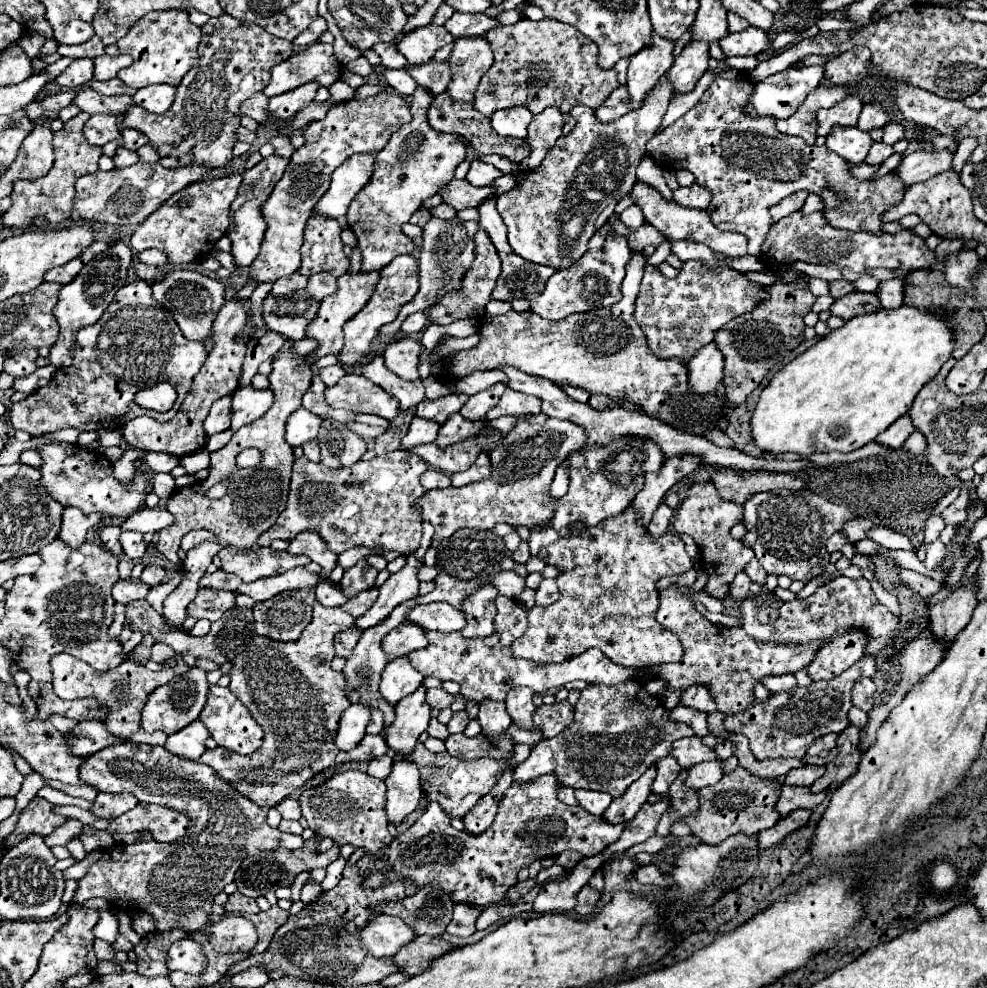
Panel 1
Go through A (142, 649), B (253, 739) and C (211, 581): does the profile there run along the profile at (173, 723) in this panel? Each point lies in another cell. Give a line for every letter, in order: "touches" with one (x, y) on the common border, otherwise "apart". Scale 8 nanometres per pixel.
A: apart
B: touches (205, 701)
C: apart

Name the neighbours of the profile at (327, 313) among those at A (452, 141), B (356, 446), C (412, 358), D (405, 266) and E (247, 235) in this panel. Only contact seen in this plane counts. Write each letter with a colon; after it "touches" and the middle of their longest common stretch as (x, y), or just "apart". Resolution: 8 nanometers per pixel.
A: touches (370, 270)
B: apart
C: apart
D: touches (357, 312)
E: apart

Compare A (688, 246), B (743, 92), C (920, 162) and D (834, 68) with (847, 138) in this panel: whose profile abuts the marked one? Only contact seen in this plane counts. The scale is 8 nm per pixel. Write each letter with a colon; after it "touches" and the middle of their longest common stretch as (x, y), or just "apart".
A: apart
B: touches (837, 154)
C: apart
D: apart

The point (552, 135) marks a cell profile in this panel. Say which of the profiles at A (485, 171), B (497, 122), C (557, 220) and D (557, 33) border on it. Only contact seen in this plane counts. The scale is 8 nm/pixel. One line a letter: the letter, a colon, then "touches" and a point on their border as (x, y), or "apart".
A: apart
B: touches (527, 126)
C: touches (546, 153)
D: touches (548, 107)

